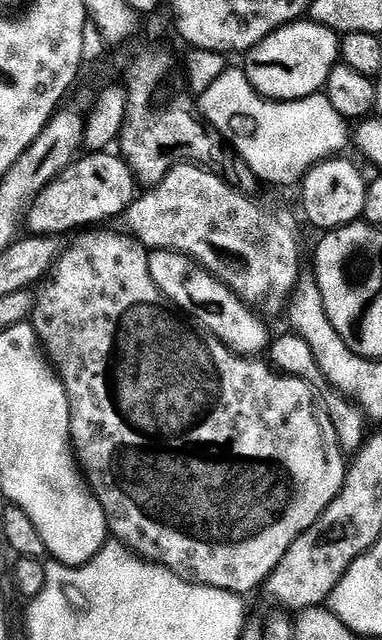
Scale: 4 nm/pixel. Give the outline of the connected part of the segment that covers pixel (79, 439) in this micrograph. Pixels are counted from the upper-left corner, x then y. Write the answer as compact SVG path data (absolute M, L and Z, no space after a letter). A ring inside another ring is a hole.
M88 229L77 234L77 239L61 255L59 252L55 256L50 274L39 284L40 292L35 292L30 316L40 345L49 363L55 367L56 374L64 382L68 394L72 449L76 461L96 500L104 506L109 532L119 542L127 544L148 562L169 567L174 574L187 579L189 583L203 583L223 591L233 591L241 597L247 596L247 591L254 590L259 583L261 586L267 580L290 545L294 545L302 533L310 530L322 517L322 513L326 513L334 497L338 497L344 488L345 452L341 451L332 426L325 426L322 422L322 408L315 391L306 385L306 381L277 373L267 362L259 363L259 358L238 355L229 349L191 315L161 296L150 273L149 248L134 234L100 230L104 229Z

